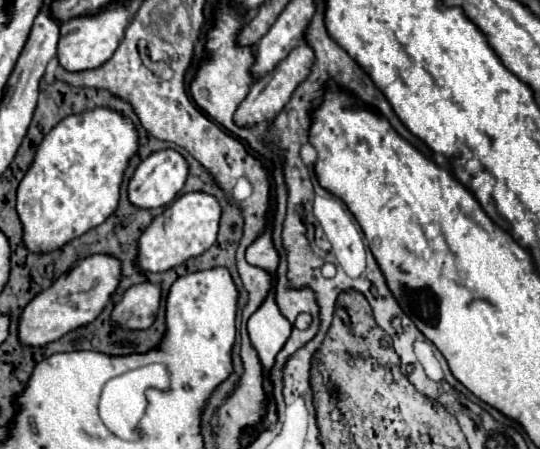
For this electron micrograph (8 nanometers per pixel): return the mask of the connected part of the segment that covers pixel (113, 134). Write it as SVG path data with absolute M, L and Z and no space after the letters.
M95 108L83 114L67 116L59 122L39 144L35 162L29 166L17 190L17 214L23 224L23 244L33 254L45 254L59 250L73 238L79 238L87 230L103 224L117 208L119 188L129 158L137 152L137 130L133 122L121 112L109 108Z

